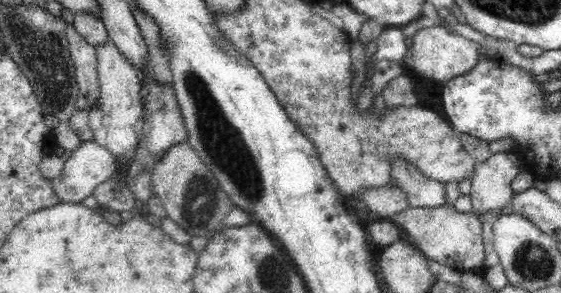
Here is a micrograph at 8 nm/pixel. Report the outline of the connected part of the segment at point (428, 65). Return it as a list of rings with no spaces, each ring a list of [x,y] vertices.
[[[433,24],[431,27],[418,30],[412,36],[412,68],[420,76],[447,82],[458,75],[472,70],[480,58],[478,46],[466,38],[453,32],[451,28]]]

